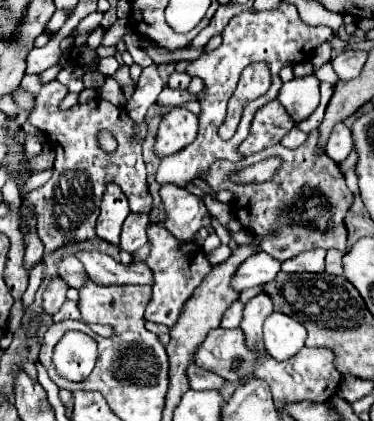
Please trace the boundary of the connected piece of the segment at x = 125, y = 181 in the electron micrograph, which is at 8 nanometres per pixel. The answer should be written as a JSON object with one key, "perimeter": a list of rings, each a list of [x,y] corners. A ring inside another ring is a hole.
{"perimeter":[[[26,75],[22,79],[20,87],[26,91],[32,91],[36,95],[36,107],[30,113],[28,121],[38,125],[38,129],[42,129],[54,141],[54,149],[56,149],[56,163],[54,163],[52,179],[46,185],[42,185],[40,189],[30,191],[28,197],[24,199],[24,205],[22,205],[24,211],[32,209],[38,215],[38,235],[40,235],[46,251],[54,251],[66,243],[86,241],[86,239],[96,237],[94,225],[96,225],[96,219],[100,213],[100,201],[102,201],[102,195],[104,195],[104,189],[108,183],[116,183],[122,189],[122,193],[126,195],[128,203],[130,203],[132,213],[150,213],[152,211],[152,197],[150,197],[148,183],[146,183],[146,167],[142,161],[142,143],[146,137],[146,123],[136,125],[124,107],[116,107],[110,101],[104,101],[100,97],[96,97],[84,105],[70,107],[68,111],[62,111],[60,101],[68,93],[68,89],[57,80],[50,81],[48,85],[42,85],[38,81],[38,75]],[[98,131],[110,131],[118,139],[116,153],[108,155],[98,147],[98,143],[96,143]]]}

